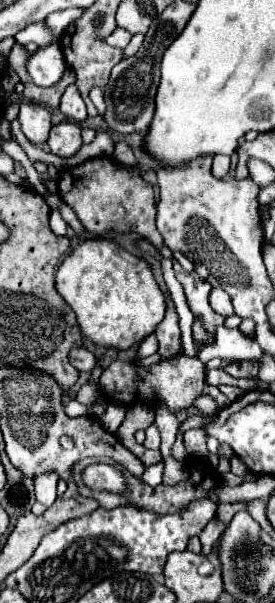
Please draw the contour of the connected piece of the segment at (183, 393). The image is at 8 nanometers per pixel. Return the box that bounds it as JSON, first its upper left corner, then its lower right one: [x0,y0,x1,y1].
[98,355,206,413]

